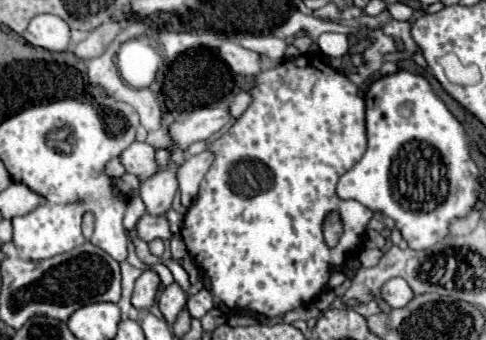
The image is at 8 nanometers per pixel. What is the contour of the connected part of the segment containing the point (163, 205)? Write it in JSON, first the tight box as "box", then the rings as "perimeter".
{"box":[140,150,184,216],"perimeter":[[[174,150],[172,154],[172,166],[168,166],[164,172],[154,174],[152,178],[142,182],[140,188],[140,198],[146,204],[148,214],[152,216],[162,216],[170,210],[172,206],[172,198],[178,190],[176,184],[176,168],[184,162],[184,154],[180,150]]]}

